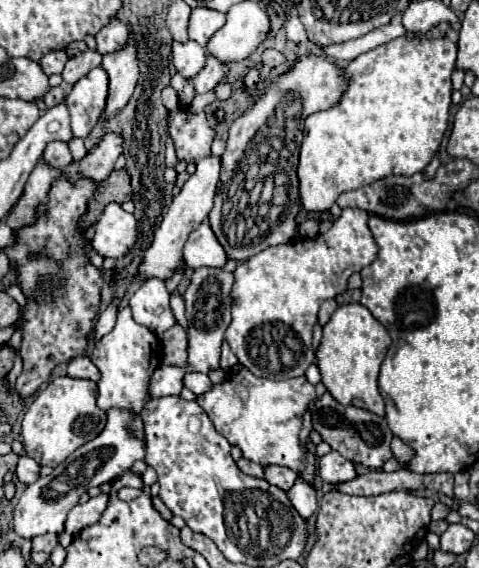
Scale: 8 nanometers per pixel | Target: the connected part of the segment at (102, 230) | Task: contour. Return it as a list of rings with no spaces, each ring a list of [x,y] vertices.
[[[109,203],[95,225],[93,249],[103,257],[123,257],[137,241],[137,219],[119,203]]]

